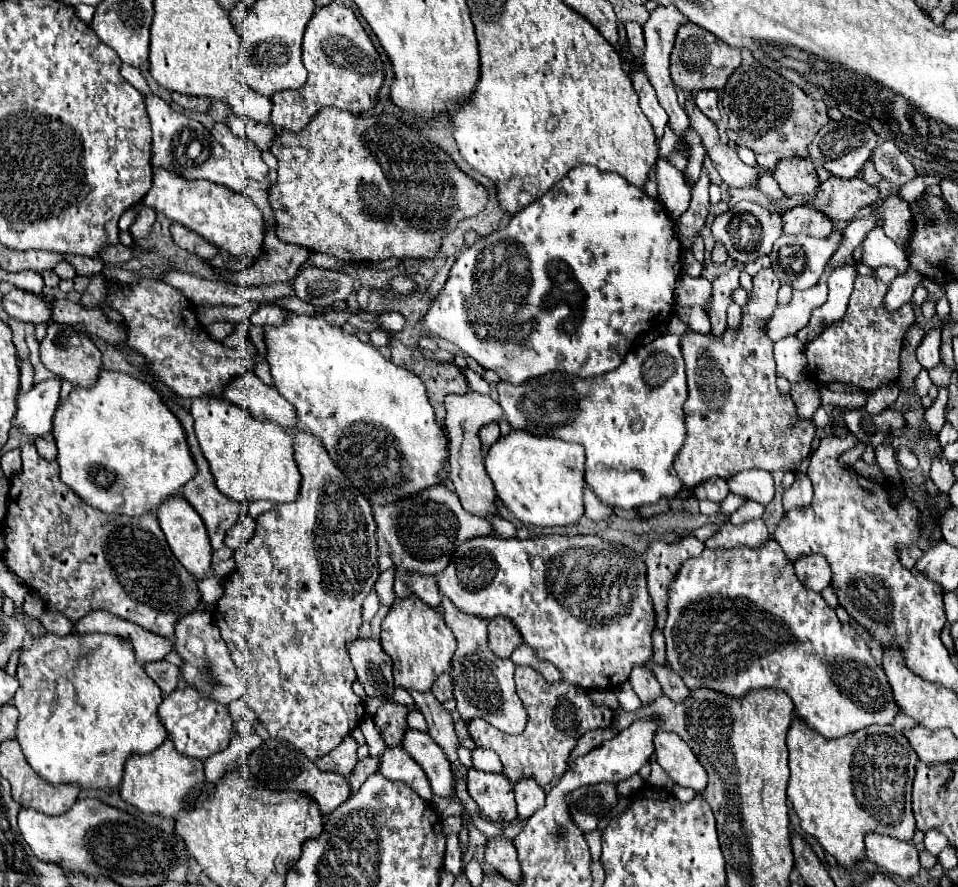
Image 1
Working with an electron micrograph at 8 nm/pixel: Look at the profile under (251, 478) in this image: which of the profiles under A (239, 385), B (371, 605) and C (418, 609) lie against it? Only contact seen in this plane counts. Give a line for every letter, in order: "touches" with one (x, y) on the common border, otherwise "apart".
A: touches (255, 417)
B: apart
C: apart

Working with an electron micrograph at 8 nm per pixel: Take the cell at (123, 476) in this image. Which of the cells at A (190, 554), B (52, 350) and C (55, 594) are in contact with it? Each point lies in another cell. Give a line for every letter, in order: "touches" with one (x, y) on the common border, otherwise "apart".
A: touches (167, 499)
B: touches (91, 386)
C: touches (94, 507)

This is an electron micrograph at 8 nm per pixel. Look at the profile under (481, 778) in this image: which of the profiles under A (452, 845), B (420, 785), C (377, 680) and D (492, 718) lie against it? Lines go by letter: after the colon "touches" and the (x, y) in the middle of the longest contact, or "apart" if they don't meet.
A: apart
B: apart
C: apart
D: apart

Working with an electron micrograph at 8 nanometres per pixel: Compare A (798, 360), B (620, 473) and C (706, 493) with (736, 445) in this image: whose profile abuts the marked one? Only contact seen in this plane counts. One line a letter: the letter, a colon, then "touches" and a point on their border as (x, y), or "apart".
A: touches (774, 359)
B: touches (684, 413)
C: touches (708, 479)

